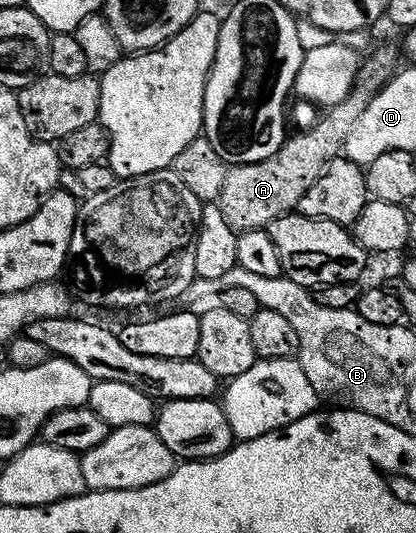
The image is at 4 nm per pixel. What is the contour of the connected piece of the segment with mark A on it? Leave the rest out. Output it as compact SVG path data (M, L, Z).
M382 45L367 61L365 58L361 62L358 80L351 93L340 103L329 106L323 112L326 114L311 129L306 129L295 137L294 134L287 136L278 151L268 159L260 159L260 163L244 163L227 168L224 188L216 203L220 211L224 211L224 219L228 219L228 227L232 227L237 234L253 229L266 229L272 219L280 219L280 215L297 210L300 195L304 195L304 191L308 191L308 187L312 187L312 183L320 179L330 160L342 153L356 119L364 115L364 107L368 107L374 94L386 84L392 70L399 64L396 49L395 53L392 46Z

